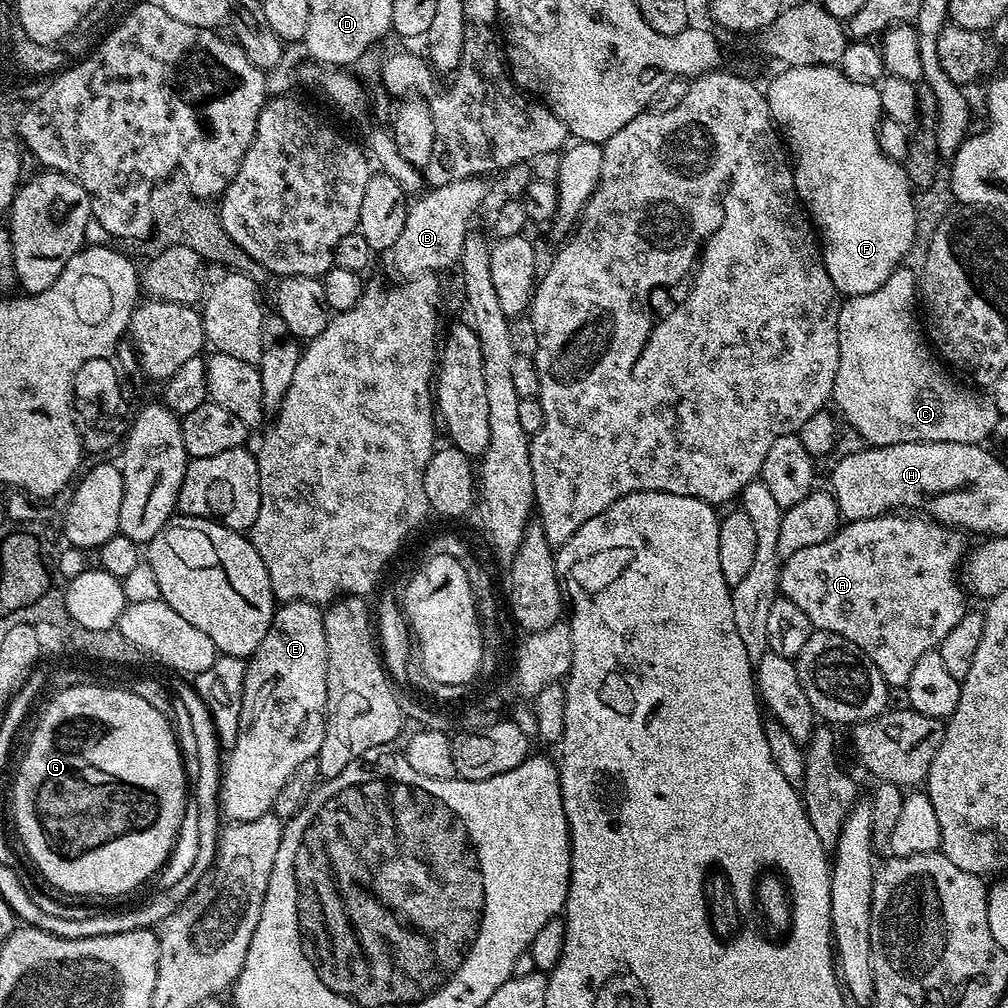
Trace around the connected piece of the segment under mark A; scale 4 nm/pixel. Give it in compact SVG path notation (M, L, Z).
M885 514L865 520L850 520L837 528L836 533L826 542L806 546L786 557L781 566L779 595L785 596L800 606L806 612L813 629L821 632L833 632L846 637L850 642L854 642L854 646L862 649L870 658L870 662L874 662L874 666L878 666L878 670L885 682L888 683L889 689L900 688L900 690L904 690L908 687L910 673L914 671L918 658L922 658L922 654L939 649L942 638L946 638L946 634L950 634L950 630L954 630L954 626L958 626L958 622L962 622L964 617L966 592L962 587L961 577L958 575L970 548L970 544L967 544L964 539L966 536L963 531L949 528L923 514Z

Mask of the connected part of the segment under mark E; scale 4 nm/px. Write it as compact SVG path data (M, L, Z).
M305 600L281 603L272 613L270 631L266 638L262 638L258 650L247 661L247 666L238 742L234 742L234 750L227 757L220 778L220 811L232 822L250 822L254 818L269 815L274 798L278 798L278 790L282 790L290 774L294 774L302 762L319 757L328 721L328 643L321 605Z

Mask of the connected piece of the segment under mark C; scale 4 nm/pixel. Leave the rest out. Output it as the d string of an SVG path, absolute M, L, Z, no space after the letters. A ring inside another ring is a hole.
M895 268L878 290L847 297L841 303L838 350L838 374L831 403L836 404L835 411L842 420L844 415L843 423L848 423L865 445L877 448L906 442L983 445L984 439L993 435L1001 415L991 395L983 396L980 393L983 391L967 383L959 384L957 377L934 355L918 315L918 276L909 268Z

